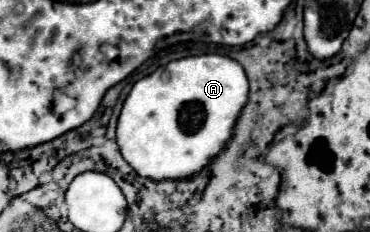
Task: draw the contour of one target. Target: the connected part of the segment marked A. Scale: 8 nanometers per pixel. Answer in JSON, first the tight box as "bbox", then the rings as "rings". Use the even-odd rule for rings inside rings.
{"bbox":[117,55,249,181],"rings":[[[195,55],[159,67],[139,79],[123,103],[117,121],[123,159],[151,181],[191,179],[231,141],[247,93],[249,81],[243,67],[225,55]]]}

